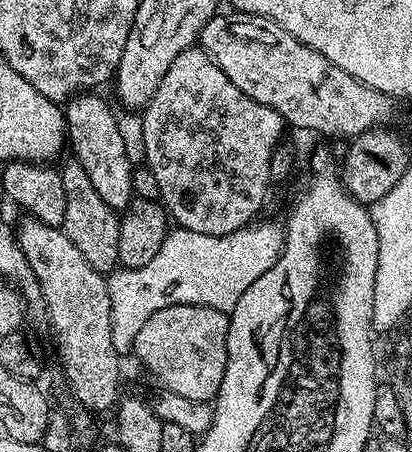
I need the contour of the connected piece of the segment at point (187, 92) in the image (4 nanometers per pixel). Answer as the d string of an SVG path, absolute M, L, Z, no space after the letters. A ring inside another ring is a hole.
M194 46L183 50L183 54L171 62L167 74L163 74L163 82L159 82L159 90L155 90L140 117L145 151L143 164L155 174L160 203L165 205L174 225L192 232L226 236L258 219L257 211L264 206L265 195L271 189L271 154L287 131L279 113L243 94L208 53Z

